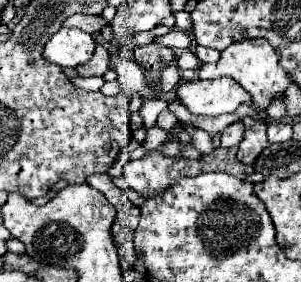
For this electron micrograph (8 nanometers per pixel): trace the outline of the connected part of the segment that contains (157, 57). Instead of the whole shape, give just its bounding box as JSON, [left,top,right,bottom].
[135,43,175,71]

